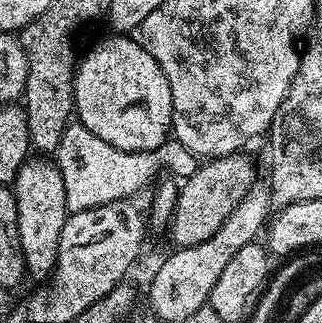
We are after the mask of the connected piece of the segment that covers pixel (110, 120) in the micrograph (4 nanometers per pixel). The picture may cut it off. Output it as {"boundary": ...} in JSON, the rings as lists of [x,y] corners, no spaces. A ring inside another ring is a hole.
{"boundary":[[[113,35],[105,37],[94,49],[85,53],[85,58],[78,60],[73,75],[73,104],[76,120],[91,135],[99,135],[103,143],[111,143],[111,147],[119,147],[119,151],[135,151],[151,153],[160,150],[165,136],[170,136],[173,128],[173,108],[171,107],[171,87],[167,87],[167,75],[163,75],[163,67],[151,59],[151,55],[141,46],[140,40],[129,35]]]}

